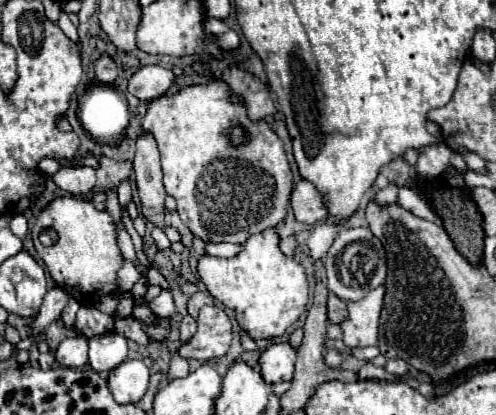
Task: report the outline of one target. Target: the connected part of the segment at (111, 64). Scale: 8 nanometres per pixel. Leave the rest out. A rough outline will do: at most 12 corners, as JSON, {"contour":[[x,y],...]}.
{"contour":[[107,55],[95,63],[95,79],[113,85],[117,65]]}

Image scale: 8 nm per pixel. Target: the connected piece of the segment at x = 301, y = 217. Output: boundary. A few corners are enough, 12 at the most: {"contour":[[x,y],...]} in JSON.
{"contour":[[299,181],[291,209],[301,223],[327,219],[329,211],[317,187]]}

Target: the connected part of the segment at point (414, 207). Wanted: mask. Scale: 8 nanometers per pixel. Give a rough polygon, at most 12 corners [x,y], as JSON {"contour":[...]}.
{"contour":[[401,187],[397,205],[415,217],[441,223],[417,189]]}

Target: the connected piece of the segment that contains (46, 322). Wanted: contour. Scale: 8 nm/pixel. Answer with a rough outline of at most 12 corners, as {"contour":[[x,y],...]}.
{"contour":[[56,286],[47,292],[33,320],[31,336],[15,349],[29,350],[40,332],[61,317],[70,295]]}

